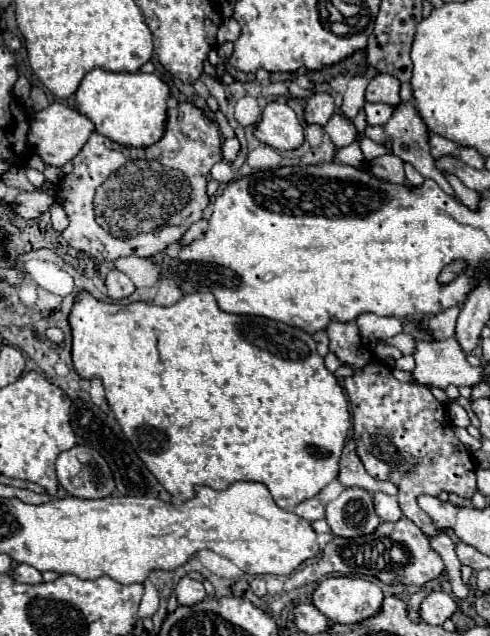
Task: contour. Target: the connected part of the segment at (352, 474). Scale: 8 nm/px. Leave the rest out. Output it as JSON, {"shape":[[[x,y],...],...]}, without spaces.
{"shape":[[[350,438],[350,442],[346,444],[342,458],[340,458],[340,474],[338,474],[338,482],[346,488],[350,486],[358,486],[358,488],[368,488],[372,492],[386,492],[390,496],[398,494],[398,486],[392,482],[378,482],[374,480],[362,466],[358,454],[356,454],[356,446],[354,440]]]}

